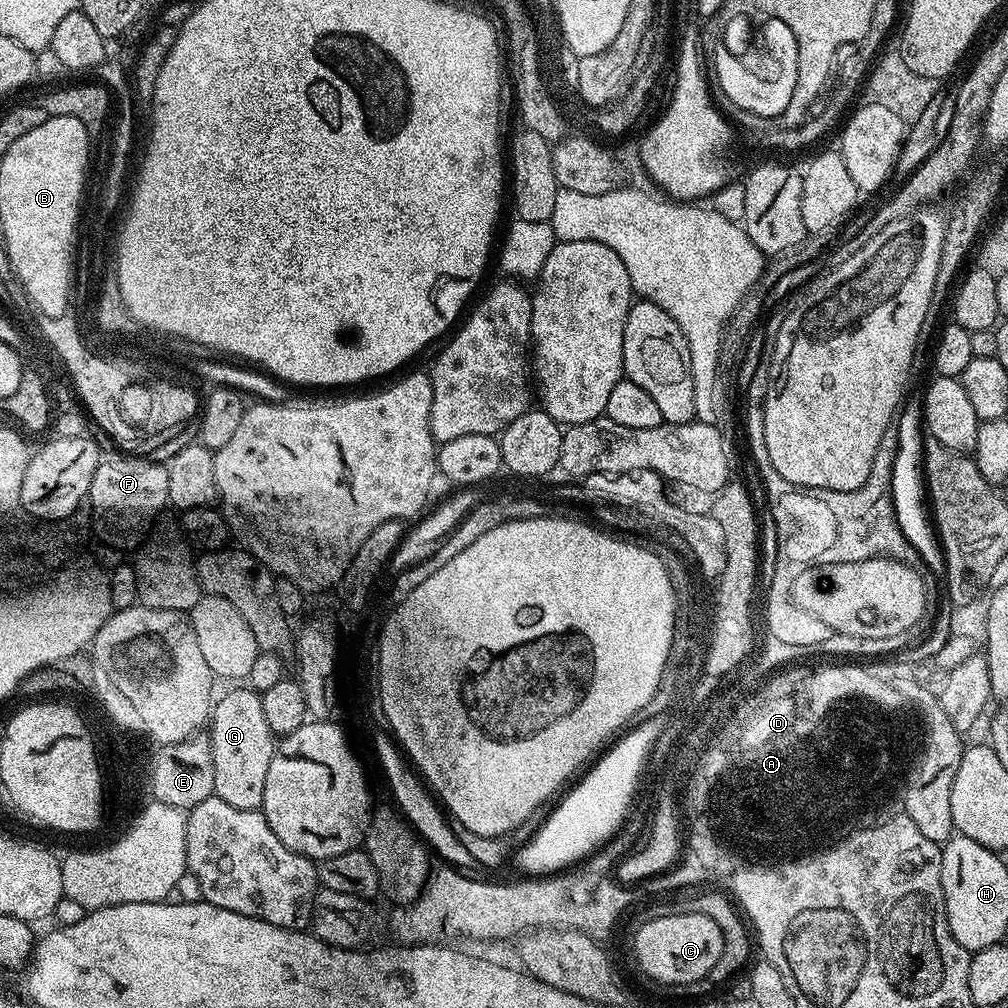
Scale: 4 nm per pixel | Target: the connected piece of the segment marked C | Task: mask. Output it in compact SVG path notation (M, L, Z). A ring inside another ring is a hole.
M691 910L672 912L669 916L656 916L648 920L636 932L636 960L639 971L645 972L658 983L688 984L698 982L707 977L708 971L716 965L722 954L722 930L718 930L718 922L710 922L706 914L698 914Z

